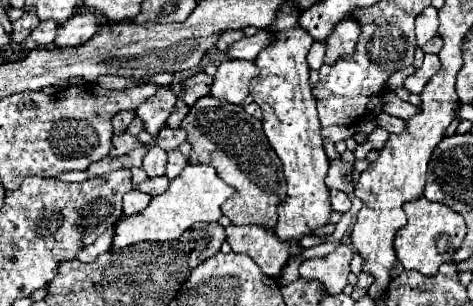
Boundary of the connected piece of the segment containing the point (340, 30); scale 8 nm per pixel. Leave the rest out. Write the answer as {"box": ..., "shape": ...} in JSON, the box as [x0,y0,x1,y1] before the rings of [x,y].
{"box":[324,19,360,65],"shape":[[[344,19],[344,21],[336,23],[332,35],[328,35],[328,39],[324,39],[324,45],[326,45],[324,63],[332,65],[340,57],[350,55],[356,47],[358,37],[360,37],[360,27],[354,19]]]}

